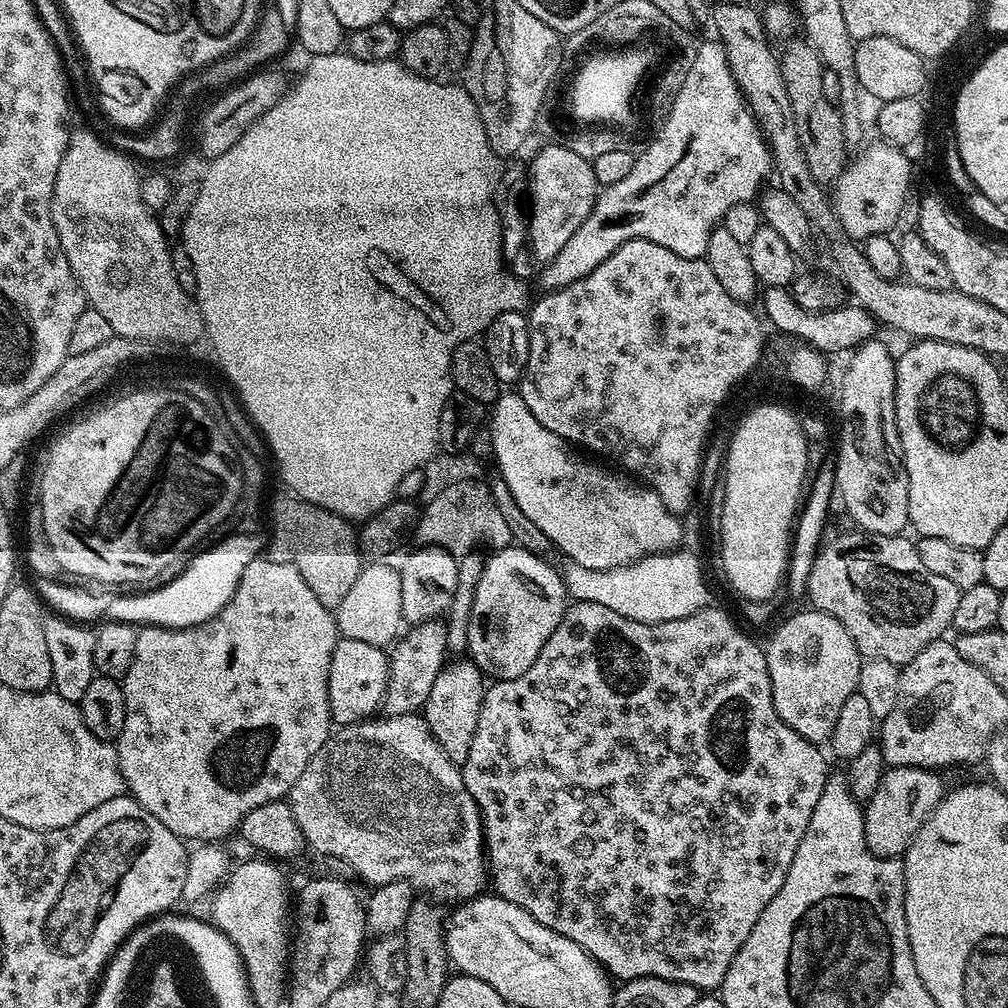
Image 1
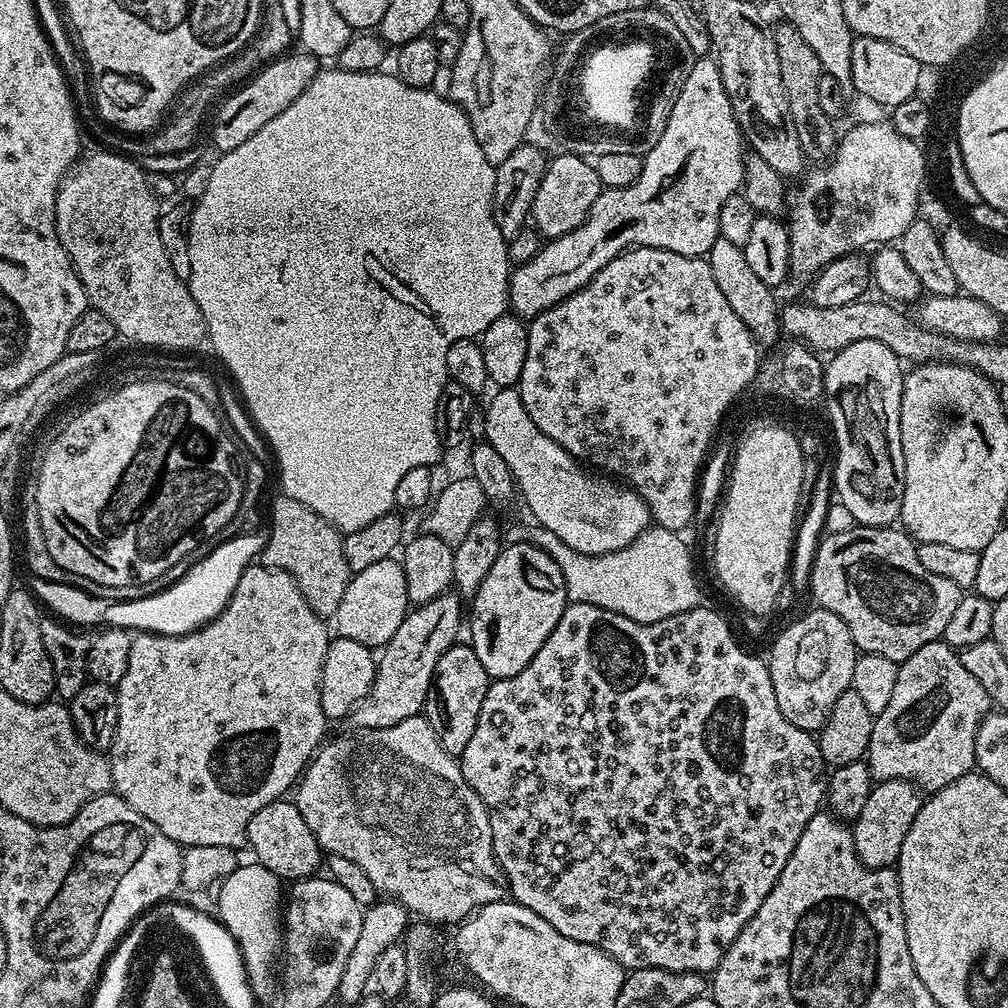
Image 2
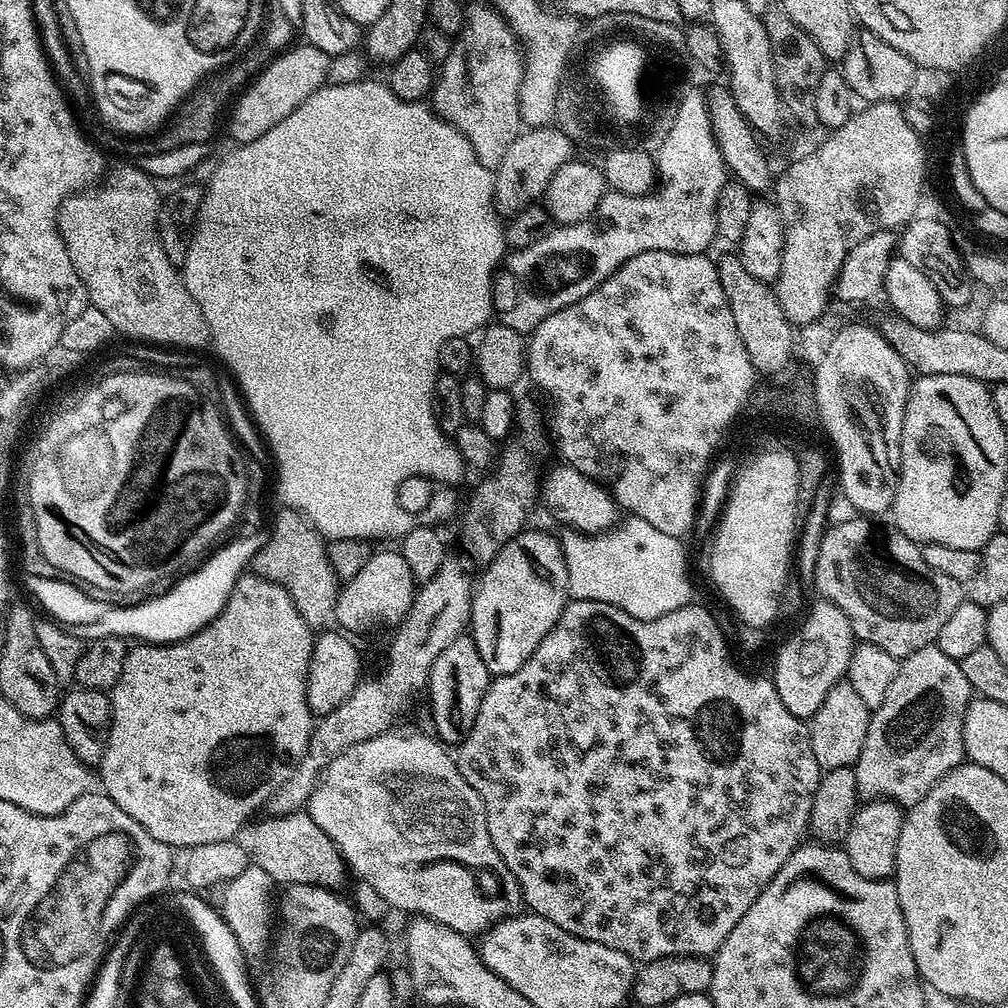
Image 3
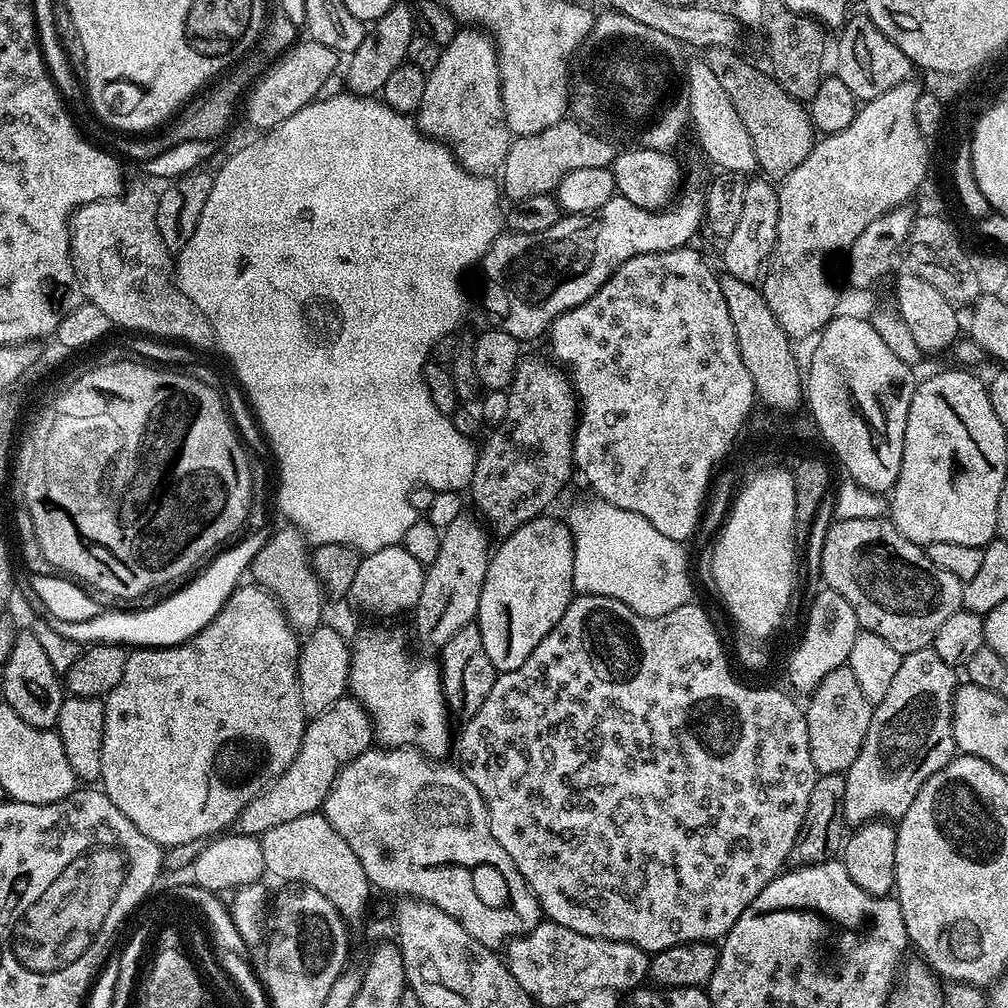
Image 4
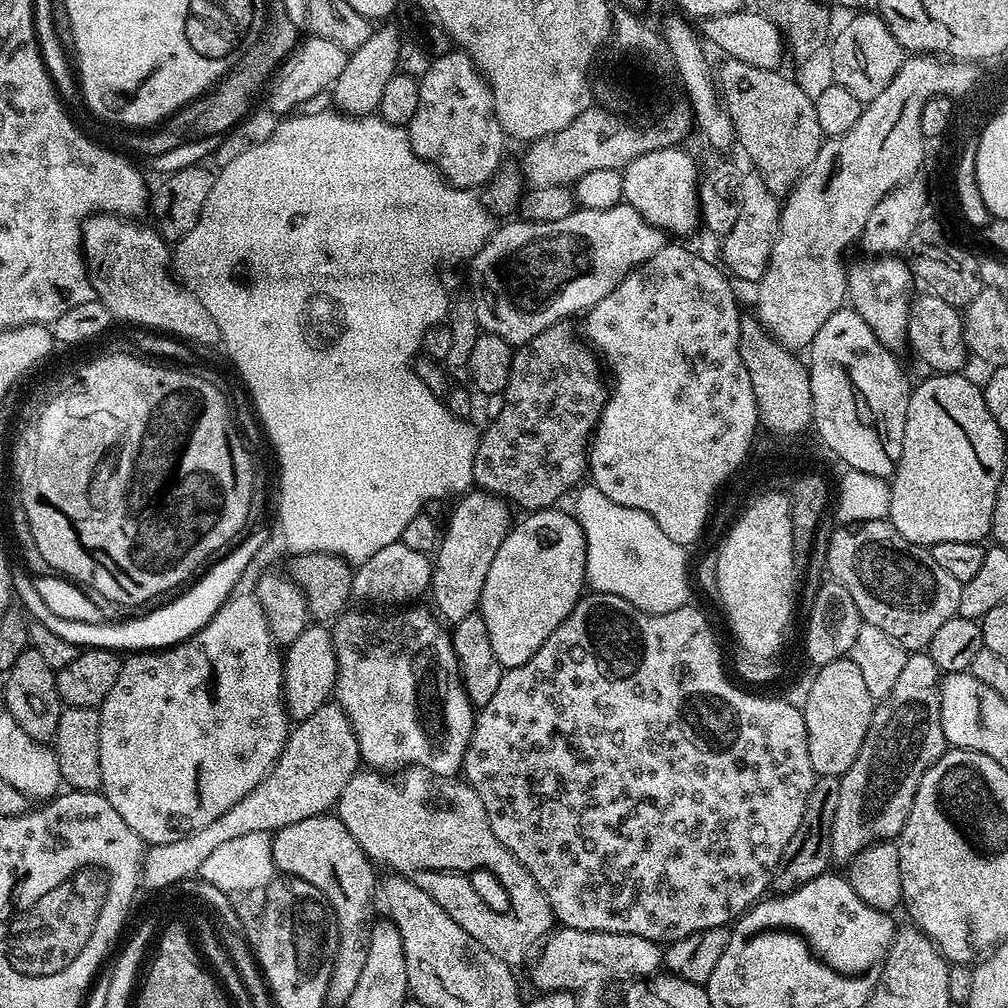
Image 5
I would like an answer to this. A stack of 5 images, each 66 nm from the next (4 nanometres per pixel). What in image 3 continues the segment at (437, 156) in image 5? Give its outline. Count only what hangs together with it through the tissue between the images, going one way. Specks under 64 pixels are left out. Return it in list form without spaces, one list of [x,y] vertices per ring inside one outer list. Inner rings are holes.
[[[484,4],[467,9],[464,29],[453,39],[450,58],[439,65],[430,104],[474,146],[478,162],[494,170],[506,150],[510,150],[510,142],[522,131],[520,87],[524,81],[526,56],[508,21],[495,8]]]

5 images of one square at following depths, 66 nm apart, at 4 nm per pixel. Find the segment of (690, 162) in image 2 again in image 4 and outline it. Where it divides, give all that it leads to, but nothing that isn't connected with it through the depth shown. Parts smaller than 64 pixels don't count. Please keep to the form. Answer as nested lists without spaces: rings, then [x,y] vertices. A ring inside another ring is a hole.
[[[685,183],[674,203],[663,210],[634,206],[634,202],[617,194],[594,214],[565,215],[554,226],[540,233],[505,231],[493,242],[482,261],[487,323],[521,342],[532,340],[535,336],[543,337],[553,320],[591,298],[630,257],[691,245],[692,235],[704,224],[704,193],[701,185],[699,188],[696,184]]]

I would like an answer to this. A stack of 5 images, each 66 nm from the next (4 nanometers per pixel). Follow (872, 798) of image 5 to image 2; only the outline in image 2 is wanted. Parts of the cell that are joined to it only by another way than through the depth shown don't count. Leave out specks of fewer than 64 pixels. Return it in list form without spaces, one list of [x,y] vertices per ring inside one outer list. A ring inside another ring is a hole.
[[[943,639],[914,650],[899,666],[890,706],[873,719],[866,763],[873,781],[909,780],[931,794],[976,768],[978,726],[993,703],[978,678],[962,666],[959,651]]]

